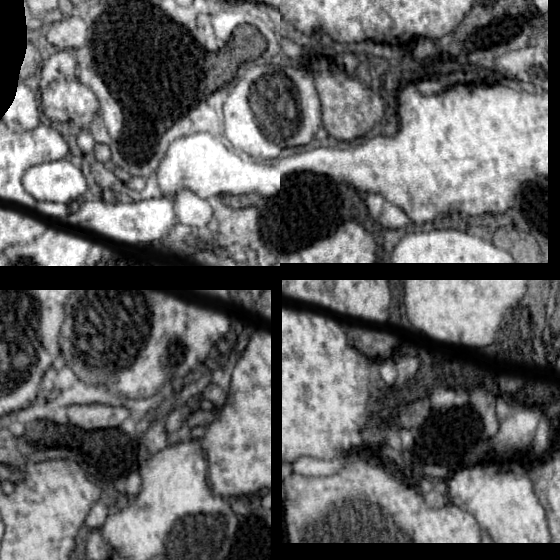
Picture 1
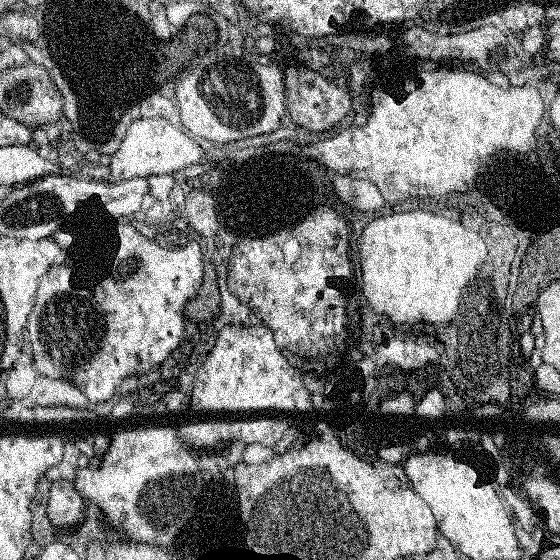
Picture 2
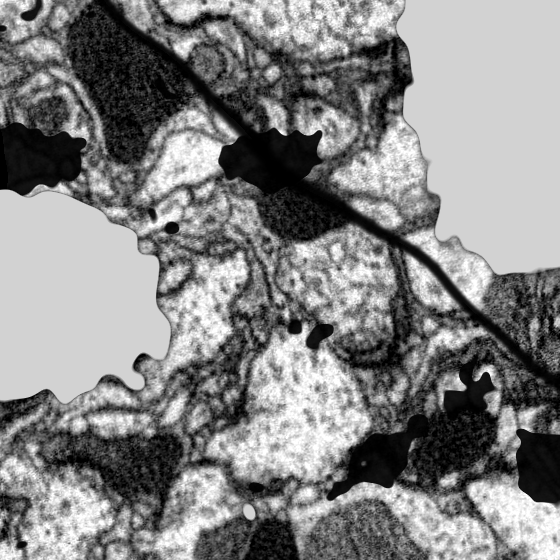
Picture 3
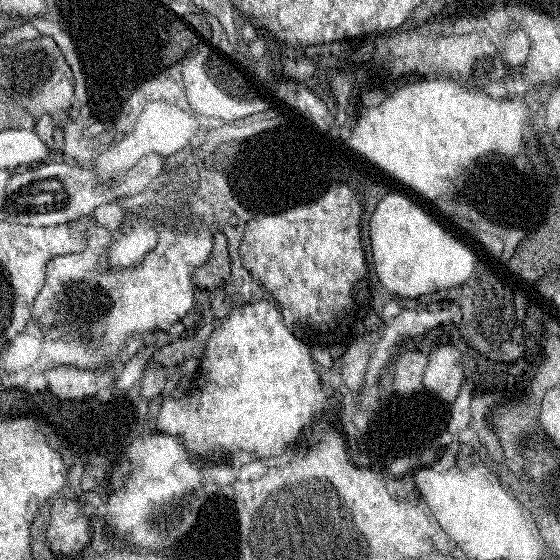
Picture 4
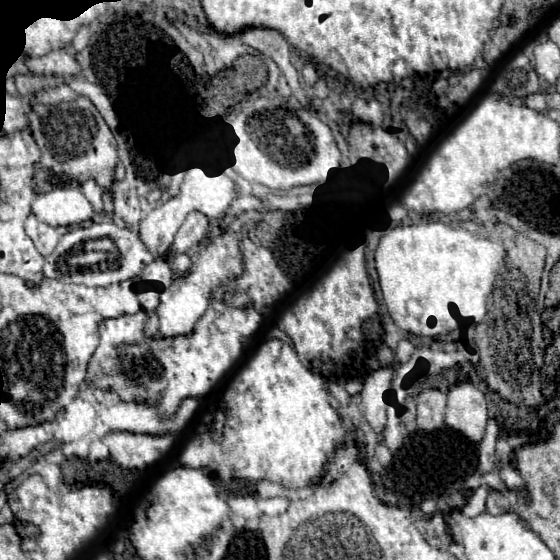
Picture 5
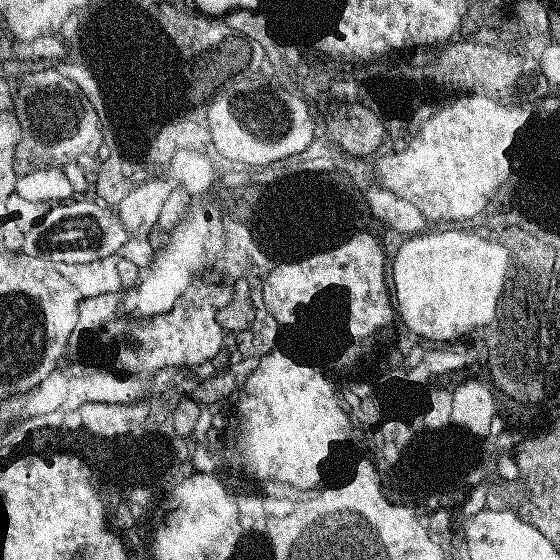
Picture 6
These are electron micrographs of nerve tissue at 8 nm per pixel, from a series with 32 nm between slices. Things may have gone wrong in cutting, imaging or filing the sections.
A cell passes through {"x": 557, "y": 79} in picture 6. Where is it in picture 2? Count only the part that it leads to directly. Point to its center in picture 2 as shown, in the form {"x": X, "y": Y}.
{"x": 533, "y": 42}

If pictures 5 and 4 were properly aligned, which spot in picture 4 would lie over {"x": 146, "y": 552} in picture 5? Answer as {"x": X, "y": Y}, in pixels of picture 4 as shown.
{"x": 123, "y": 523}

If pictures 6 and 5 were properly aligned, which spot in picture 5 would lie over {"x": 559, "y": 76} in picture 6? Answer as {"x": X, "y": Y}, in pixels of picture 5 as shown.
{"x": 550, "y": 74}

